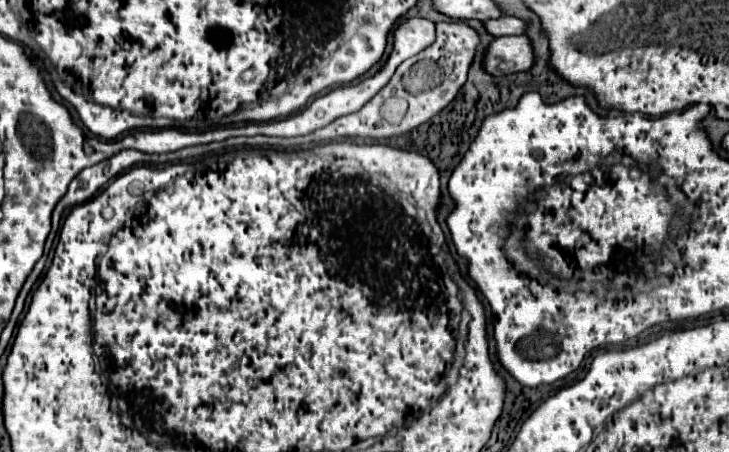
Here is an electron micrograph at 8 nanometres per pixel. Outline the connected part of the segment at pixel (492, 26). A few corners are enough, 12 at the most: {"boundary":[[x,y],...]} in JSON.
{"boundary":[[514,16],[486,20],[490,36],[524,34],[524,22]]}

